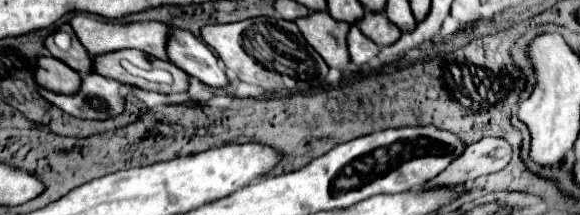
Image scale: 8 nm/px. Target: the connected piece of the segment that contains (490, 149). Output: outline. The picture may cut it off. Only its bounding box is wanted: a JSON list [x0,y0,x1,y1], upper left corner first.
[429,137,513,185]

